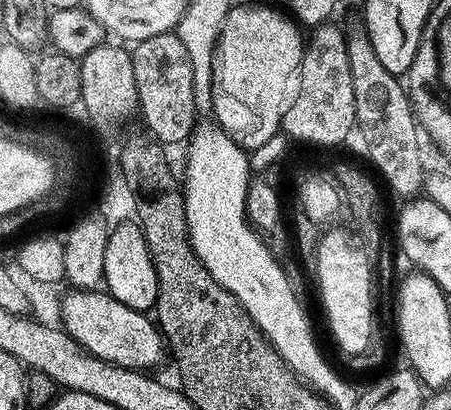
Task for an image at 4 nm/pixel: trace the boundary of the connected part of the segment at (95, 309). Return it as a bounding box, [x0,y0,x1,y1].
[61,289,164,371]

